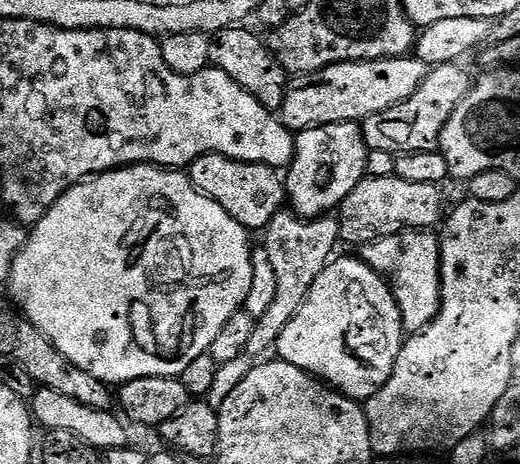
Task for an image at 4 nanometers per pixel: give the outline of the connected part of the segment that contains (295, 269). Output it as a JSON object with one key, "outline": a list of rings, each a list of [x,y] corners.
{"outline":[[[281,211],[274,215],[274,219],[270,219],[262,237],[264,237],[262,247],[266,255],[270,255],[270,263],[274,266],[278,295],[274,295],[274,303],[270,303],[266,315],[255,318],[254,335],[250,335],[247,352],[249,358],[256,357],[252,359],[260,359],[271,354],[278,343],[278,335],[282,335],[286,323],[290,323],[290,319],[298,315],[298,307],[302,307],[310,287],[314,287],[314,279],[322,275],[322,271],[337,252],[335,249],[340,241],[340,222],[332,215],[309,219],[297,217],[291,211]]]}

